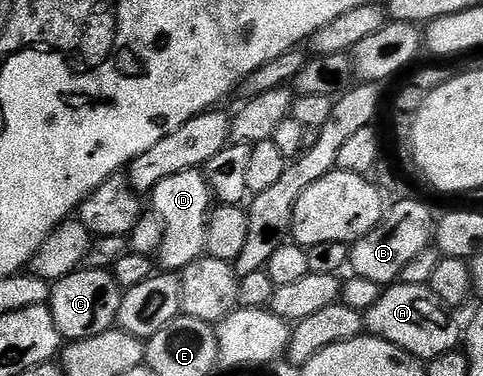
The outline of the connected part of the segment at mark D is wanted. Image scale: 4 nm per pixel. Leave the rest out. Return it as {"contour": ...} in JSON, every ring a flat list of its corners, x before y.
{"contour":[[190,168,181,174,173,174,173,178,165,178,165,182,157,182,153,193,154,211,161,214,161,218,165,220,165,238,161,242,157,253,157,264,160,269,182,273,185,266,189,266,189,262,198,260,207,250,207,218,211,215,213,207,213,197,211,188,207,185,207,180,203,177,202,171]]}

